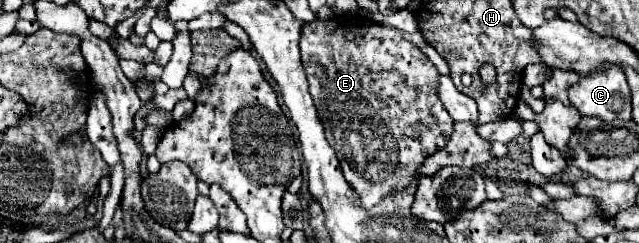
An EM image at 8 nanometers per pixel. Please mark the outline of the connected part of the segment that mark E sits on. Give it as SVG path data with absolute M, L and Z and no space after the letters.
M368 18L314 20L302 26L300 38L302 64L310 82L310 94L318 108L318 116L326 128L326 138L336 150L344 178L360 194L364 208L376 206L394 190L406 188L416 178L416 166L428 154L442 150L452 134L452 118L436 98L436 78L440 72L424 56L418 46L404 40L398 30L380 26Z

